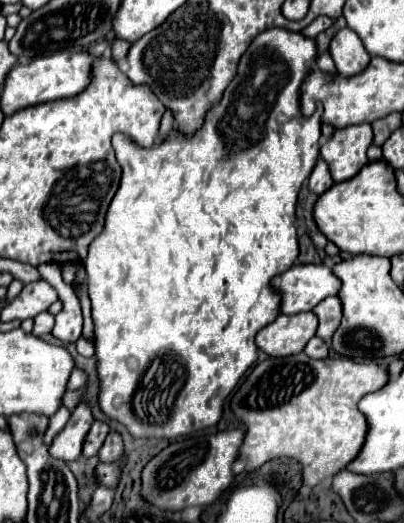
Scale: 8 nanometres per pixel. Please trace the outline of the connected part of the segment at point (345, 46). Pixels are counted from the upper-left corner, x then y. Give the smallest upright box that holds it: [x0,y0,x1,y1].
[329,27,371,75]

